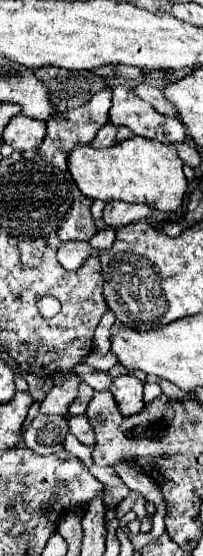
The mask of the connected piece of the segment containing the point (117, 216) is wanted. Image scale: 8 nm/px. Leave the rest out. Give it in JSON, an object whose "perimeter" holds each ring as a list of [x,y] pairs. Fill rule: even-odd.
{"perimeter":[[[108,202],[102,210],[102,220],[106,226],[120,228],[138,220],[146,220],[152,214],[150,206],[142,204],[126,204],[126,202]]]}

